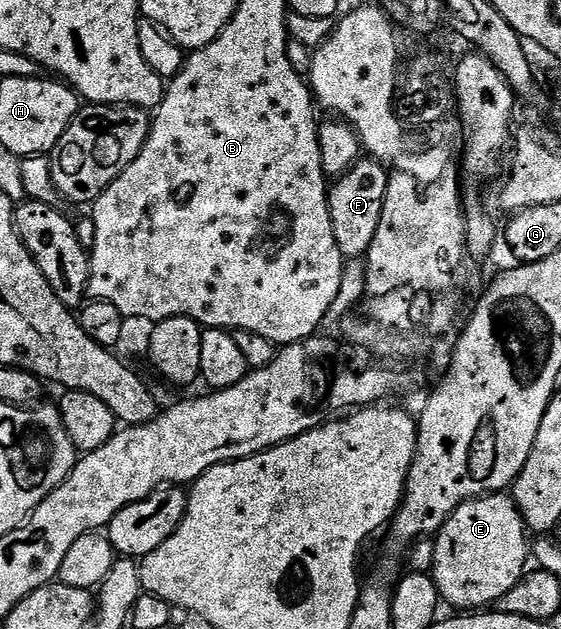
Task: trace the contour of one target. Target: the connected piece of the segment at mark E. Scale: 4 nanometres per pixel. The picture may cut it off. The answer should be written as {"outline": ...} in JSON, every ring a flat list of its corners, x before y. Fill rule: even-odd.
{"outline":[[506,492,488,493,485,497,475,497,463,505,458,505,453,515,434,534,435,567,433,576,439,596,452,605,455,611,483,611,494,606,528,572,529,566,529,530,515,500]]}

